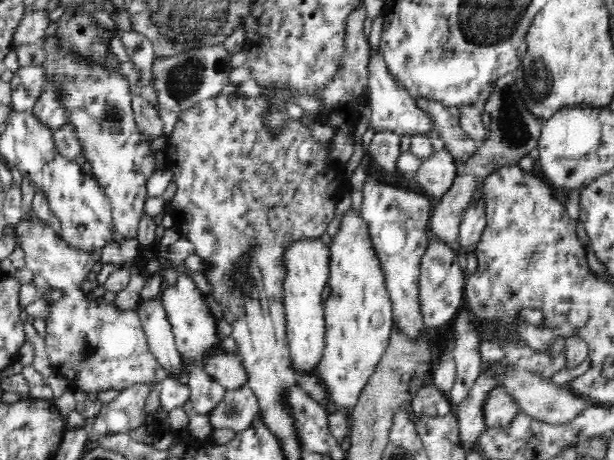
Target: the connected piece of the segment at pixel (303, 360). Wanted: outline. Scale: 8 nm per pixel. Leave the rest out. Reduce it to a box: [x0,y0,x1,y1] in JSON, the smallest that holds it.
[283,237,330,373]

